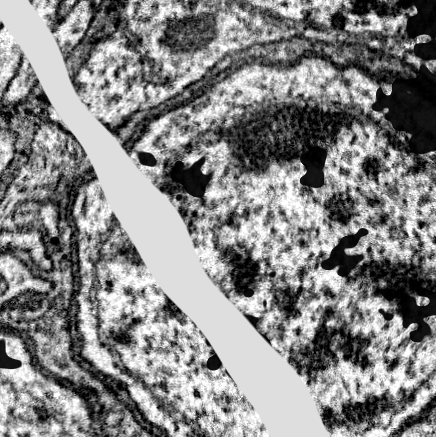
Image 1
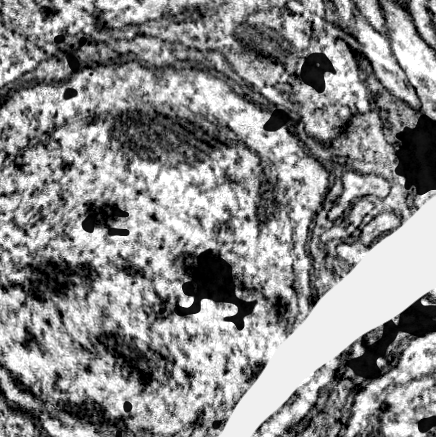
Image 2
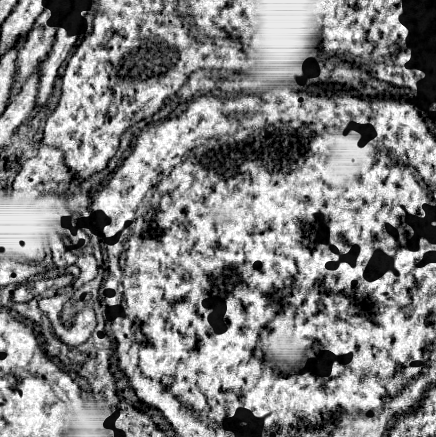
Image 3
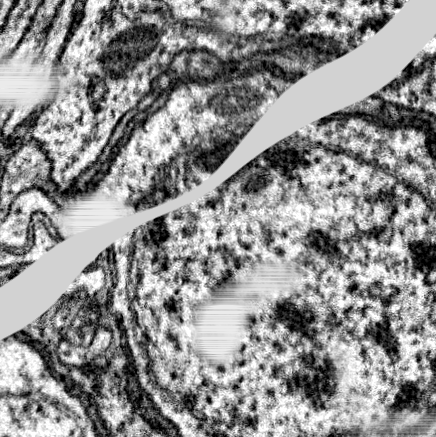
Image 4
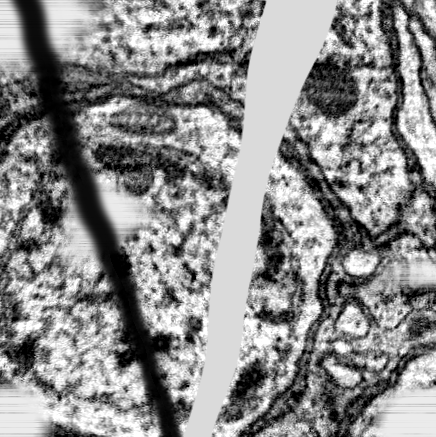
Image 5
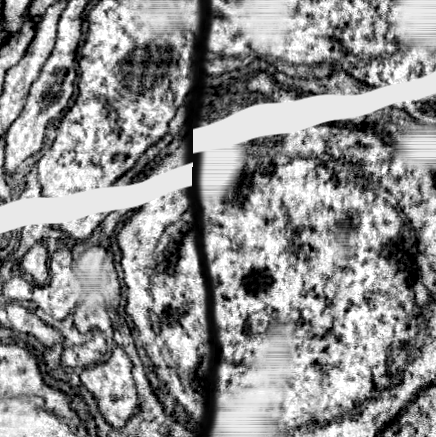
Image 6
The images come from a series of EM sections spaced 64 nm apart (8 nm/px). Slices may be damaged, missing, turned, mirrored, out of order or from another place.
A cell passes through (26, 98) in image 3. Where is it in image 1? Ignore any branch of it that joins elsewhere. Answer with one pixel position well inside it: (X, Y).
(71, 31)

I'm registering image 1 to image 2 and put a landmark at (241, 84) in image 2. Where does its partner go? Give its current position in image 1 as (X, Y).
(203, 81)

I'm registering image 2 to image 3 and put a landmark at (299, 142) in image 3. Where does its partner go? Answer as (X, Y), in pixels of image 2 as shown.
(122, 129)

